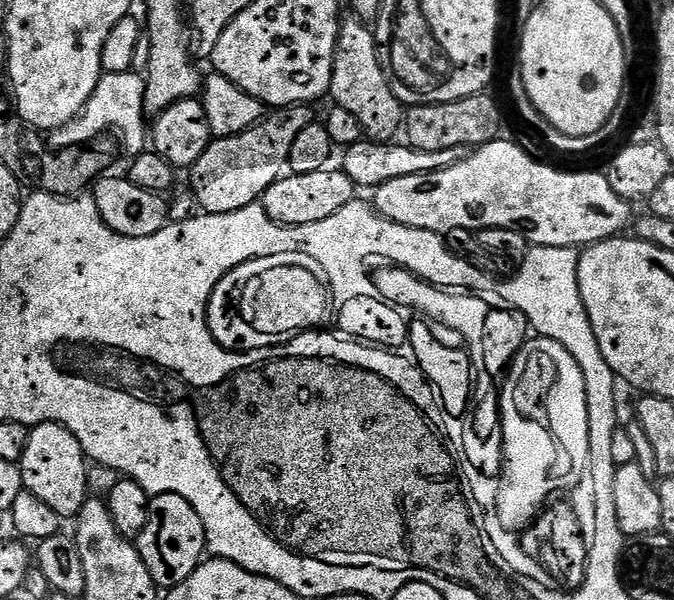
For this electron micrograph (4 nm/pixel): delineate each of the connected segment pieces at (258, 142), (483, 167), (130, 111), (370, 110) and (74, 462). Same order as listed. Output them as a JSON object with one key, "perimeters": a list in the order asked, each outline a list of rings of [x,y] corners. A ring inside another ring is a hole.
{"perimeters":[[[[306,104],[269,111],[259,124],[237,136],[216,138],[190,169],[190,187],[205,213],[230,214],[257,203],[265,190],[289,171],[288,159],[294,138],[314,123],[313,109]]],[[[497,138],[491,140],[489,144],[481,144],[474,151],[471,151],[467,159],[458,162],[454,166],[450,166],[446,170],[438,170],[437,172],[427,172],[426,174],[410,174],[406,178],[394,178],[390,182],[386,182],[382,187],[375,189],[374,207],[381,217],[395,224],[401,224],[407,228],[417,228],[418,230],[426,230],[427,232],[439,232],[441,234],[449,234],[448,232],[456,232],[461,228],[464,232],[473,232],[479,234],[485,228],[509,228],[510,230],[518,230],[528,239],[529,245],[539,246],[541,248],[575,248],[581,246],[596,244],[600,240],[611,240],[619,237],[624,227],[631,225],[634,220],[633,205],[629,201],[623,200],[618,194],[614,194],[614,186],[610,186],[607,175],[603,171],[600,172],[559,172],[556,168],[551,168],[548,164],[539,164],[534,157],[528,152],[523,152],[516,144],[511,144],[505,138]]],[[[104,72],[98,86],[94,86],[94,94],[86,102],[86,106],[66,126],[55,128],[50,134],[50,144],[53,149],[78,148],[87,146],[93,140],[99,140],[105,134],[111,134],[118,141],[119,147],[129,152],[129,157],[135,158],[145,151],[150,140],[150,132],[144,128],[144,95],[145,77],[138,72],[123,72],[110,74]]],[[[348,18],[341,23],[334,54],[330,100],[335,107],[354,114],[361,133],[367,139],[387,144],[399,137],[396,135],[401,135],[406,108],[394,94],[384,73],[384,65],[380,62],[381,45],[378,40],[376,44],[376,36],[368,28],[371,27],[359,18]]],[[[38,424],[28,433],[26,454],[19,462],[24,491],[42,498],[62,518],[74,518],[89,500],[87,474],[90,467],[74,434],[61,424]]]]}

